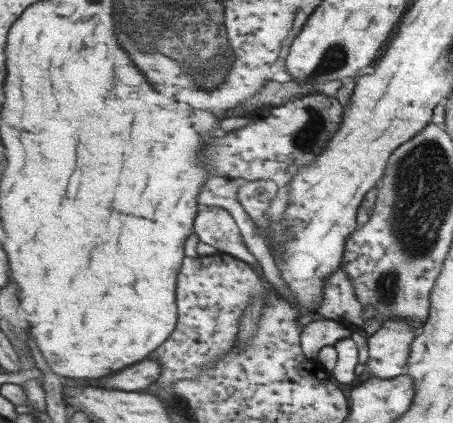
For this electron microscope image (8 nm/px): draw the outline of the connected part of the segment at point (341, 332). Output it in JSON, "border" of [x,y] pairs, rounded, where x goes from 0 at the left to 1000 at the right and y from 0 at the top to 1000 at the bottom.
{"border":[[[720,752],[689,759],[673,773],[671,790],[667,790],[675,842],[684,842],[700,856],[709,823],[740,816],[746,804],[773,797],[775,787],[773,778],[748,759]]]}

